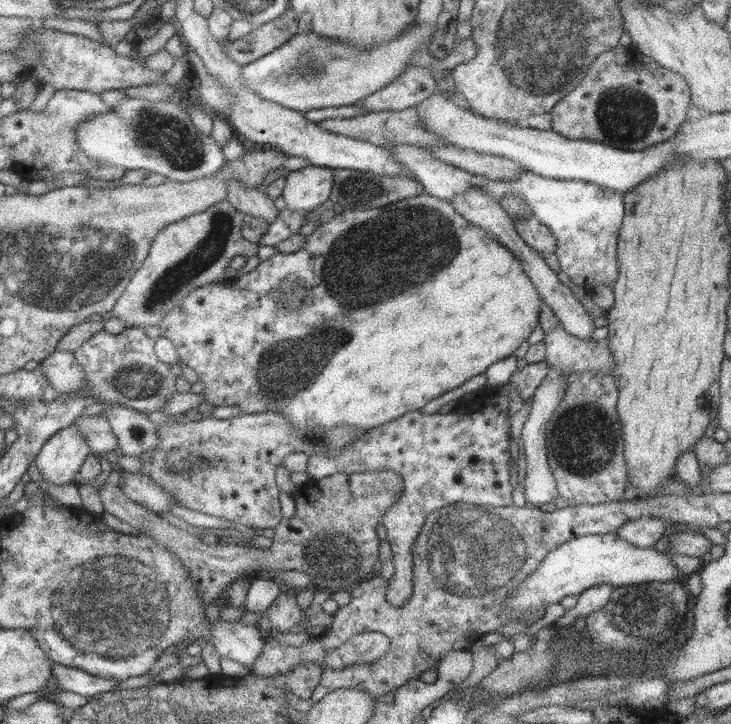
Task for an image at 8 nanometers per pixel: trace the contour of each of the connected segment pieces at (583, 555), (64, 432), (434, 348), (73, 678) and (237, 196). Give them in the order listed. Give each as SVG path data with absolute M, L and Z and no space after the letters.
M616 533L590 534L572 539L561 544L556 550L549 552L541 562L541 565L519 587L509 594L505 600L505 607L521 610L546 608L549 604L559 603L565 596L579 595L583 590L599 584L609 584L613 587L620 585L638 584L643 582L670 582L680 574L674 562L670 559L670 552L662 553L655 547L642 548L618 538Z
M72 423L53 434L40 449L34 464L46 482L61 485L72 482L91 453L79 426Z
M424 192L415 197L399 200L393 205L336 213L333 220L320 225L307 236L306 244L302 249L291 254L278 252L269 260L261 261L253 271L242 273L238 279L202 286L192 291L184 301L180 301L178 306L170 310L159 328L160 337L172 341L177 348L179 358L197 372L199 380L205 386L202 396L210 405L237 406L240 412L250 414L279 412L285 414L285 417L288 417L288 420L298 428L320 425L329 429L344 423L352 425L357 434L364 434L371 428L401 417L404 413L420 410L431 400L461 387L472 376L486 372L494 362L514 355L520 344L524 344L540 324L542 303L536 286L522 270L522 262L504 244L500 243L491 232L472 224L465 216L458 214L450 201Z
M58 663L53 664L52 674L58 678L60 691L75 692L87 698L114 690L119 684L116 679L102 678Z
M237 178L229 180L227 201L245 215L254 215L269 224L272 224L279 215L274 199L270 198L262 188L244 186Z

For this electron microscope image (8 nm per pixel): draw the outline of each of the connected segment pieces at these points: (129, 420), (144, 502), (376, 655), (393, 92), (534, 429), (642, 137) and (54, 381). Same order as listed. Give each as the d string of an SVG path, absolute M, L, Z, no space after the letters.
M104 404L102 414L108 419L124 455L142 456L160 444L159 426L145 413L120 404Z
M122 471L124 483L121 490L128 498L142 505L144 508L157 513L170 511L170 507L177 504L177 500L169 495L169 492L162 488L153 478L139 473Z
M357 632L338 648L327 650L325 664L334 670L353 664L370 664L384 656L390 647L390 639L381 632Z
M422 65L409 66L388 86L352 105L365 106L372 112L379 110L401 111L404 108L416 107L422 100L439 92L438 77Z
M551 368L544 377L543 382L538 386L534 397L533 405L530 409L528 420L523 424L520 443L524 446L524 454L527 458L527 471L524 482L524 496L527 506L537 507L545 505L547 502L554 502L559 496L557 482L549 465L548 450L546 450L546 425L554 412L555 406L562 402L562 396L566 392L568 384L567 376L562 374L557 368Z
M633 46L606 50L570 94L550 110L551 130L574 140L601 142L620 150L642 150L674 137L686 121L691 92L678 72L659 65Z
M51 352L39 363L41 372L45 374L50 386L62 395L72 392L82 392L86 389L86 375L84 369L73 352Z

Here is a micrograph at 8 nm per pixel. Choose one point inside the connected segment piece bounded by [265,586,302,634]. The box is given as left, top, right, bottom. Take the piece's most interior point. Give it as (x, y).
(284, 614)

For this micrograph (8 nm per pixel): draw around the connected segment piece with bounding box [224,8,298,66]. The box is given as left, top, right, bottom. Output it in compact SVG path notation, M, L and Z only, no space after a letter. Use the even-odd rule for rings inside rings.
M289 8L282 16L263 24L260 28L253 27L253 30L244 37L226 42L224 48L226 58L246 66L274 52L298 32L297 22L294 10Z

